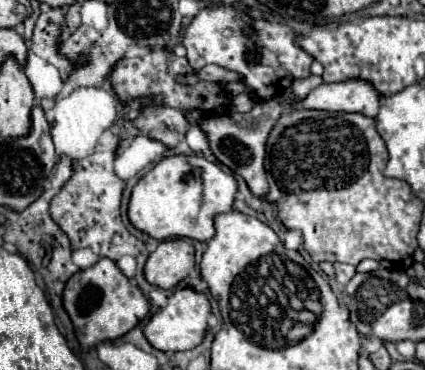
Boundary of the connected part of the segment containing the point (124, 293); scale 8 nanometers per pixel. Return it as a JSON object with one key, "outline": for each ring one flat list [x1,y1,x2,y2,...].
{"outline":[[100,258,94,266,74,274,64,288,64,308,70,314,74,332,84,350,96,346,96,342,116,340,130,332,148,314,150,308,146,308,146,304,150,302,142,290,124,276,114,260,106,258]]}

